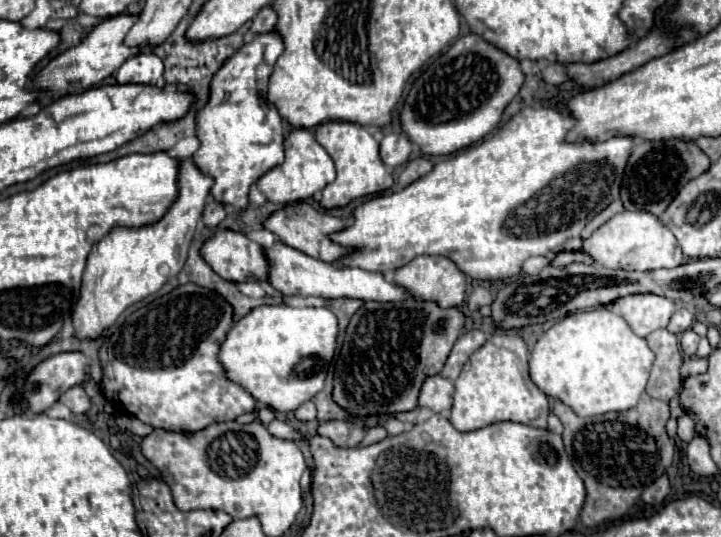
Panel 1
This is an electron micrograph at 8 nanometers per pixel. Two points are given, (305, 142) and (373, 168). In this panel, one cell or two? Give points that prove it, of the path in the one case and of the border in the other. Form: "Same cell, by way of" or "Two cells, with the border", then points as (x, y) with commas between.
Two cells, with the border (314, 130), (317, 142), (329, 153), (336, 168), (335, 181), (329, 184), (319, 195)

